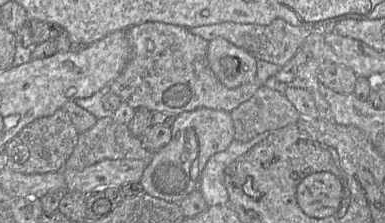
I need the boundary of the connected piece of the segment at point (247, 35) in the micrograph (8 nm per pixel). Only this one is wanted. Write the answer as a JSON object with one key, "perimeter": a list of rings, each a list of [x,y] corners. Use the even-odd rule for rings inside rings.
{"perimeter":[[[276,19],[268,25],[222,22],[198,26],[188,30],[208,42],[216,38],[226,39],[232,44],[245,49],[256,59],[271,62],[280,67],[286,64],[301,49],[302,44],[311,32],[308,28],[292,25],[283,19]]]}

